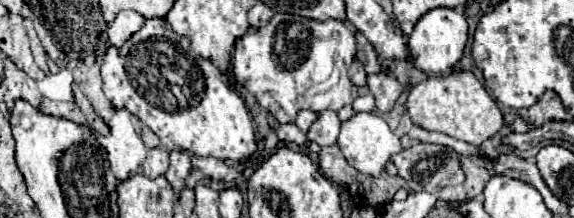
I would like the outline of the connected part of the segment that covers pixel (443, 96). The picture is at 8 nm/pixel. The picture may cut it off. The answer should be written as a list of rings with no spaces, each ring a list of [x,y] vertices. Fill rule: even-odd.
[[[452,72],[448,76],[432,76],[420,82],[418,86],[410,88],[406,110],[414,124],[426,130],[444,132],[474,146],[480,146],[504,126],[498,104],[492,100],[492,96],[484,90],[484,86],[472,72]]]

